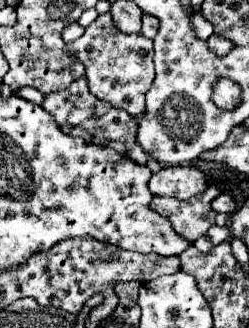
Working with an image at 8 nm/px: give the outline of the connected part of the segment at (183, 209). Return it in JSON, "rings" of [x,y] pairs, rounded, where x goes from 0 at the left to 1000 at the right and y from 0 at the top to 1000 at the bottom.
{"rings":[[[839,570],[823,588],[767,601],[759,613],[711,613],[711,607],[671,607],[671,601],[614,601],[606,637],[671,662],[711,710],[743,723],[751,735],[783,735],[807,723],[855,680],[871,649],[847,637],[847,613],[880,595],[888,582],[871,570]]]}

